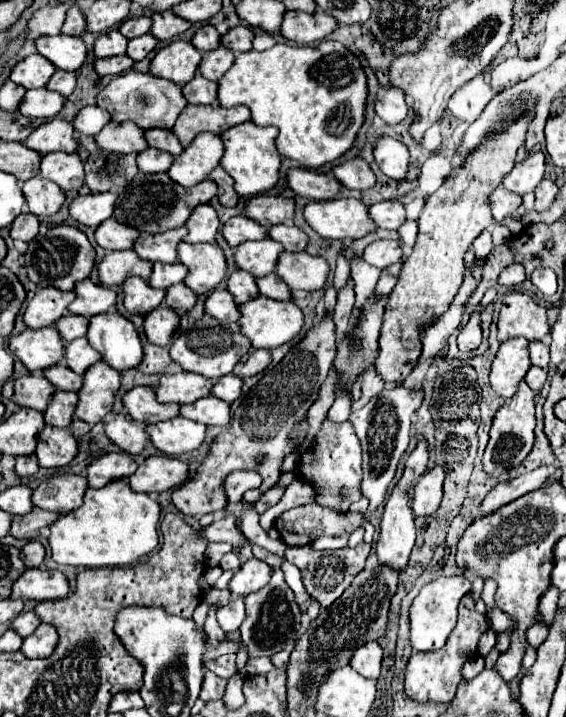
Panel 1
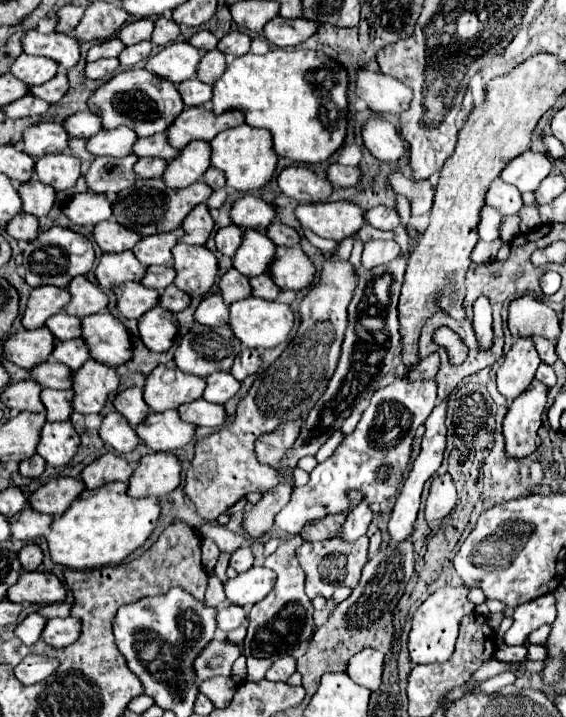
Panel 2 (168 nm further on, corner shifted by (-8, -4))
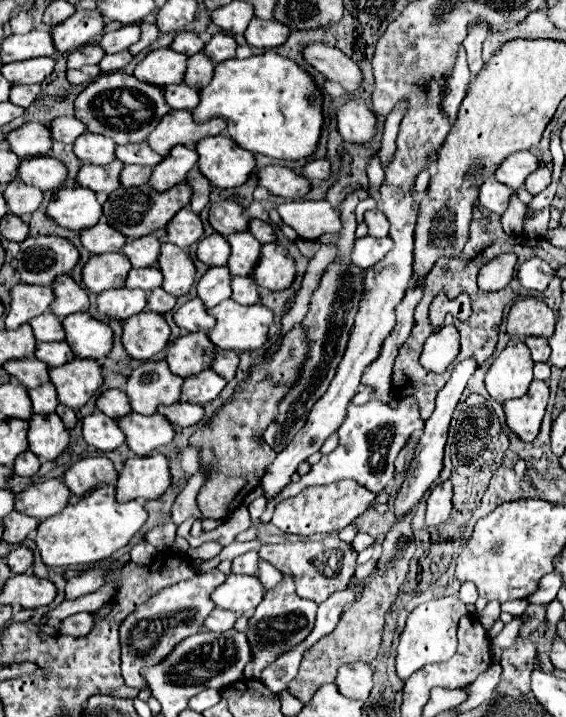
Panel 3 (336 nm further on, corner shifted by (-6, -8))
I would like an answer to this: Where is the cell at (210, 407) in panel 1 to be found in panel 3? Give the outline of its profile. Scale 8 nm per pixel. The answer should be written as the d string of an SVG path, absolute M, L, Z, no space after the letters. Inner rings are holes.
M176 402L172 406L160 406L160 414L164 414L174 426L196 426L204 418L204 408Z

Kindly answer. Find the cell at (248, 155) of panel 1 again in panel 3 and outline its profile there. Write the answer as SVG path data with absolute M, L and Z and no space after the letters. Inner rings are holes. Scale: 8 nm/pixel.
M228 136L204 138L198 142L196 150L200 156L200 172L218 188L242 186L256 168L254 154L236 146Z

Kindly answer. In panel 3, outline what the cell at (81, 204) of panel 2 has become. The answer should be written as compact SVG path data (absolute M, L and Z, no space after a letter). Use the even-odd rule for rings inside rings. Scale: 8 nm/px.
M60 188L52 202L48 204L48 216L54 218L60 226L70 230L84 230L98 224L102 216L102 206L96 200L96 194L88 188Z

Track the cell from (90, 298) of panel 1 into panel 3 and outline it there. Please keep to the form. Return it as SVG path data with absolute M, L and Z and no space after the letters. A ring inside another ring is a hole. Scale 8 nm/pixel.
M68 274L56 278L52 290L56 294L56 300L52 302L50 312L58 318L66 318L74 312L86 312L90 308L88 294Z

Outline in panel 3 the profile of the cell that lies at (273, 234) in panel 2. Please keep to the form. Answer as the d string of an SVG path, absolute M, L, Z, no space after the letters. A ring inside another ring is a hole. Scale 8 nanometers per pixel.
M250 220L250 226L248 230L254 234L254 238L262 244L268 244L268 242L276 242L276 232L270 224L262 222L262 220Z

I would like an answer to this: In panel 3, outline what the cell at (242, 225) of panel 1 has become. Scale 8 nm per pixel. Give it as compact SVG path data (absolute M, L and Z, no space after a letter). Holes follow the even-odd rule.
M210 234L198 244L198 258L208 266L224 266L230 256L230 244L222 234Z

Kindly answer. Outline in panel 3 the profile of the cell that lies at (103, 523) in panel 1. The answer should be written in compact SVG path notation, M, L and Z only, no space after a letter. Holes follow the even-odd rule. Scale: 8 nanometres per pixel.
M102 484L84 496L72 496L70 504L60 514L40 522L36 544L46 566L76 566L100 562L112 556L116 550L124 548L146 520L148 512L140 502L132 500L120 504L116 502L116 488L112 484Z

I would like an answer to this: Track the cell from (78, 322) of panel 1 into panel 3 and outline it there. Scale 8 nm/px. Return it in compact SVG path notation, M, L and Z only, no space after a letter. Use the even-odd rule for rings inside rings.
M44 312L42 316L32 318L32 330L38 342L62 342L64 340L62 320L56 318L52 312Z

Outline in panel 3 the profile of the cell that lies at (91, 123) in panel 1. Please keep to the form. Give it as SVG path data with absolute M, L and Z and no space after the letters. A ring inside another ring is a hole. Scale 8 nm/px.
M64 116L64 118L54 118L50 126L52 138L64 144L74 144L80 134L86 132L86 126L76 118L76 116Z

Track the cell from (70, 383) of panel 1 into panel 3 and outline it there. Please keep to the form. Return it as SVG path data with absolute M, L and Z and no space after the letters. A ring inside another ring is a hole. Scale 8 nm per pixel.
M22 358L18 362L10 360L10 362L4 364L4 370L8 374L12 374L14 378L18 378L28 390L50 382L50 378L48 378L48 364L40 362L38 358Z

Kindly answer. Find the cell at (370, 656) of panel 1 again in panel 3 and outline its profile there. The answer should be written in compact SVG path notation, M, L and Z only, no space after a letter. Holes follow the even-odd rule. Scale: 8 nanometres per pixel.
M352 662L352 664L344 664L338 670L336 676L336 686L342 694L346 694L348 698L360 698L366 700L370 696L370 690L374 686L372 682L372 668L366 662Z

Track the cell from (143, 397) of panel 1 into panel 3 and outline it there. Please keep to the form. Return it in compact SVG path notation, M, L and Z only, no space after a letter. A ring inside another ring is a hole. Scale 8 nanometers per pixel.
M106 390L96 400L96 410L104 412L110 418L124 418L124 414L130 414L132 408L128 406L128 394L122 390Z

